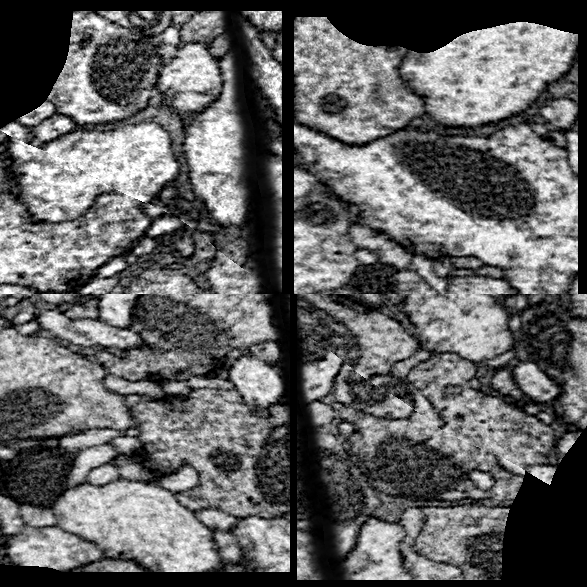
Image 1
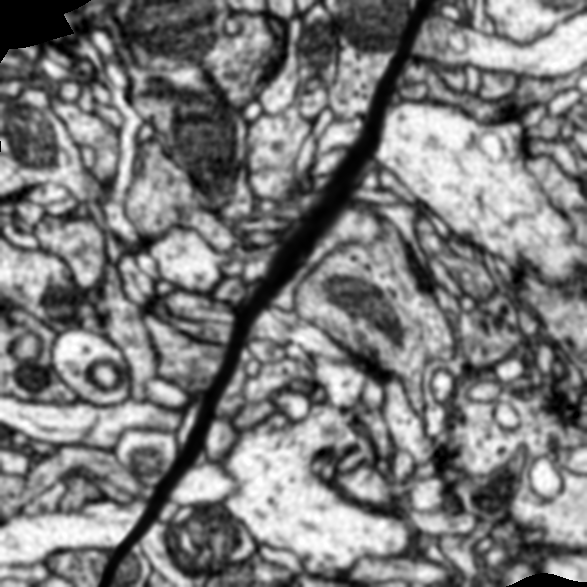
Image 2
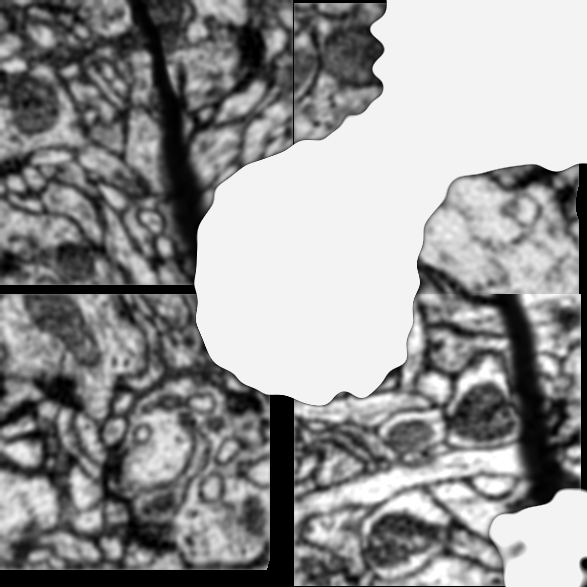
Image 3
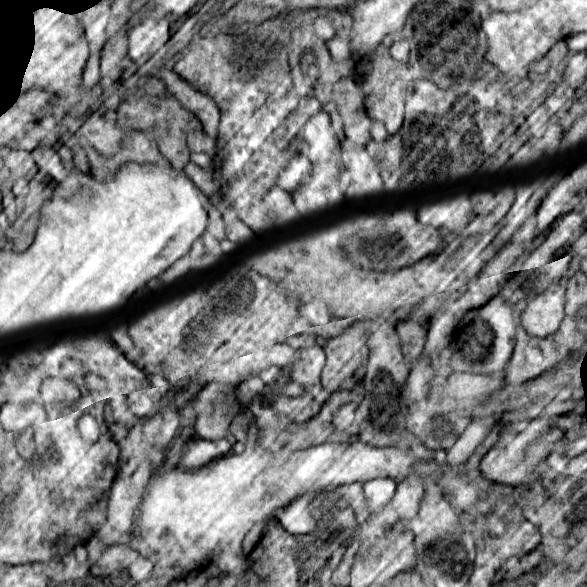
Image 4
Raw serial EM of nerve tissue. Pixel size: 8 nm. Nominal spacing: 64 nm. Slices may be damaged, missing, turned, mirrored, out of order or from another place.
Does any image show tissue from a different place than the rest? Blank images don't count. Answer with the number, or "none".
1

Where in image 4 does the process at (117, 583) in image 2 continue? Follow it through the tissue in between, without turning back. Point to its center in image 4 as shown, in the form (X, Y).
(445, 549)

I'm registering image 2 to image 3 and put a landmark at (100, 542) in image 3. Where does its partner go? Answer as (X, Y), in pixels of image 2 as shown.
(439, 539)

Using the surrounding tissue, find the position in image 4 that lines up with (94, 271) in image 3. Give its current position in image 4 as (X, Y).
(501, 281)

